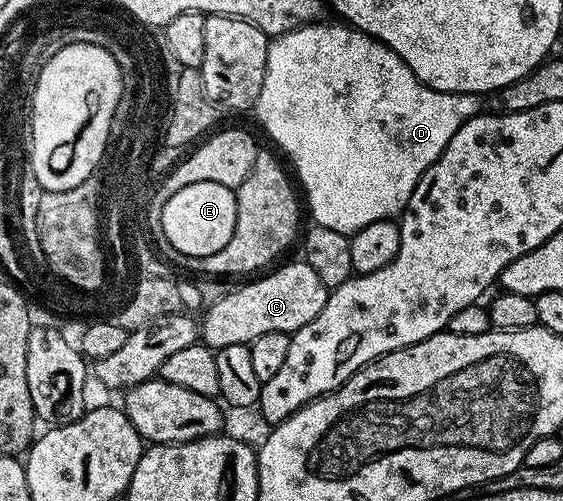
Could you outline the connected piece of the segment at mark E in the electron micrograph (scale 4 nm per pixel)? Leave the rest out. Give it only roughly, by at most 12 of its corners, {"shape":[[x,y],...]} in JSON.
{"shape":[[178,188],[162,229],[187,258],[214,256],[234,236],[236,191]]}

